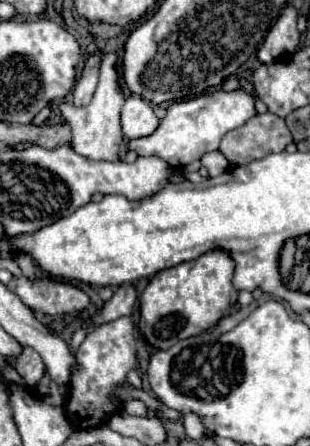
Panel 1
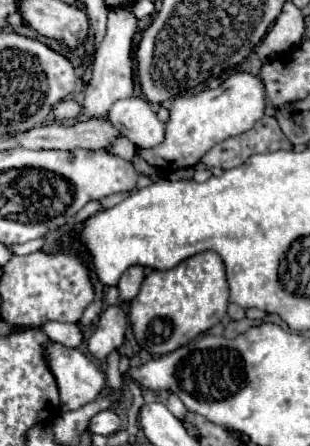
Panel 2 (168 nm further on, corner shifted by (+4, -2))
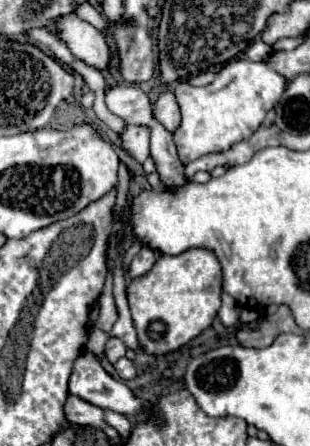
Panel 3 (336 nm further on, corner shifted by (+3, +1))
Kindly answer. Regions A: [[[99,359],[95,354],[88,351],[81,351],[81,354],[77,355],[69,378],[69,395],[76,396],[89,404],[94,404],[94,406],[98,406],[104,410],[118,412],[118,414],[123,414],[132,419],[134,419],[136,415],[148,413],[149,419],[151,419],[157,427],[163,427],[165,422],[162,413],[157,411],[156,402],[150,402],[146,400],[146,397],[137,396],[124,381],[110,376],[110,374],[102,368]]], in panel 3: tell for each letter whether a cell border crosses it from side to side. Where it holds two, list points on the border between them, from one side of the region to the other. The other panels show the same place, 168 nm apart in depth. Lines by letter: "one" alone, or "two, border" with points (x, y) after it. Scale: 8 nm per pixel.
A: one

